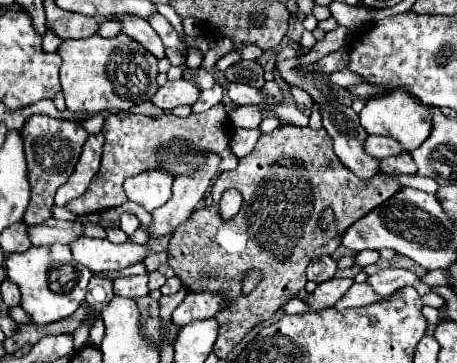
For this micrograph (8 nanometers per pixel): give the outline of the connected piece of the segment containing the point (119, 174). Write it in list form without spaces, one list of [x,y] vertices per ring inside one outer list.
[[[215,105],[207,113],[191,113],[187,119],[175,117],[175,115],[161,115],[161,117],[145,117],[145,115],[109,115],[103,125],[105,135],[105,147],[101,157],[101,167],[93,181],[89,183],[87,191],[71,201],[67,207],[69,211],[77,215],[97,213],[103,209],[113,209],[128,201],[123,191],[123,181],[131,175],[137,175],[137,171],[145,171],[151,167],[165,167],[167,171],[173,171],[173,175],[181,175],[183,171],[193,171],[203,163],[207,157],[207,151],[215,151],[221,157],[219,169],[229,171],[237,167],[237,157],[229,151],[229,139],[231,131],[223,129],[221,123],[227,119],[227,111],[223,105]]]

